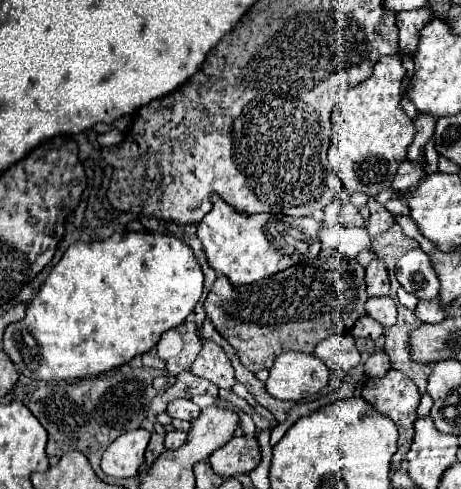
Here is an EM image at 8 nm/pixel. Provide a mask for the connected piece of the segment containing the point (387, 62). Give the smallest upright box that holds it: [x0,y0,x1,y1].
[329,56,415,196]

